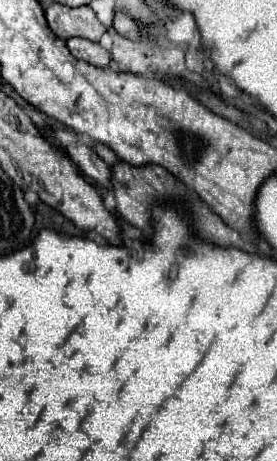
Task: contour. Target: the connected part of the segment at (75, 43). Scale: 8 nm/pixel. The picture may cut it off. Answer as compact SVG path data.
M72 37L66 41L66 45L74 57L88 61L96 67L108 67L108 63L110 63L110 53L100 43L94 43L94 41L82 39L82 37Z

